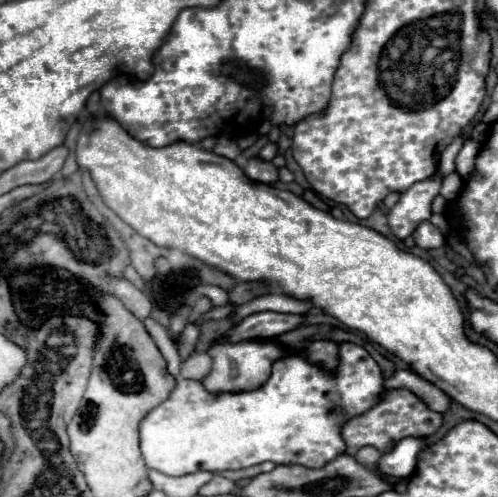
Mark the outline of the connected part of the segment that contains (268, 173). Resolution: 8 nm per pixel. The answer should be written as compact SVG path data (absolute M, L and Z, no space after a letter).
M258 155L252 157L252 159L246 163L244 173L246 173L250 179L260 181L260 183L268 183L268 185L278 181L278 171L276 171L276 167L274 167L270 161L260 159Z

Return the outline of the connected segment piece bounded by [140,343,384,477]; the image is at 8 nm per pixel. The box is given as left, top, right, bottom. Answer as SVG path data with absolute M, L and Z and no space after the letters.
M342 343L340 345L340 365L336 369L336 373L330 377L330 373L320 371L316 365L300 359L300 357L288 357L282 361L276 361L272 367L272 375L268 379L268 383L264 383L264 387L256 389L256 391L244 391L244 393L236 393L236 395L208 395L208 391L204 391L200 381L190 381L190 379L178 379L174 391L170 393L170 397L160 403L158 407L150 409L144 419L140 421L140 451L142 451L142 459L146 463L148 469L156 469L164 475L170 477L180 477L180 475L188 475L188 473L196 473L196 471L224 471L224 469L246 469L264 461L272 461L272 463L300 463L304 467L322 467L324 463L330 463L332 459L336 459L336 455L346 453L346 443L340 435L344 423L348 419L352 419L352 415L362 415L364 411L368 411L368 407L376 405L376 399L380 399L382 395L382 371L378 367L378 363L370 357L370 353L354 343Z

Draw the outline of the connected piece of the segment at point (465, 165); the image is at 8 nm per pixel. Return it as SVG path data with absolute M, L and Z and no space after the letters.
M466 139L464 141L464 147L460 149L460 153L456 157L456 171L460 173L460 177L466 177L472 171L478 151L480 151L480 143L478 141L474 141L474 139Z

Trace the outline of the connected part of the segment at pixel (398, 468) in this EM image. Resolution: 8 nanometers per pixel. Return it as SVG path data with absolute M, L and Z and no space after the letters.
M402 439L398 441L388 453L384 453L380 457L380 461L376 463L378 471L382 475L390 475L390 477L410 477L416 469L416 459L418 453L424 449L424 441L422 439Z

